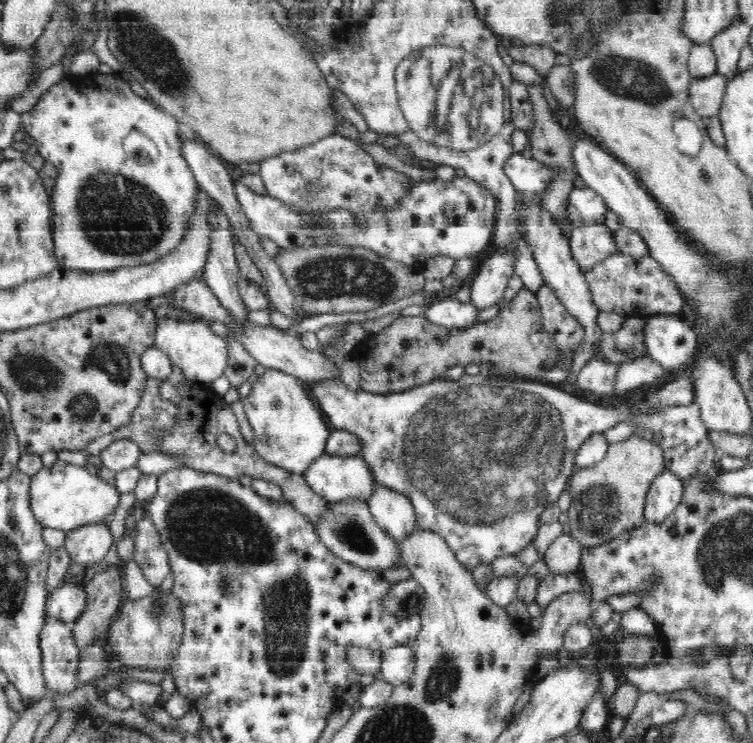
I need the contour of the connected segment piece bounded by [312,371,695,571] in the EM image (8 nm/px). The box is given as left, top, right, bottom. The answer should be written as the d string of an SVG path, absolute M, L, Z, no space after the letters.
M511 371L494 376L466 373L458 380L436 379L387 395L361 388L349 390L340 377L318 381L312 387L321 412L336 429L358 437L359 456L371 470L376 484L405 495L414 506L417 526L438 534L466 571L534 546L543 508L557 504L562 492L569 488L576 471L574 456L591 434L604 433L620 422L627 422L644 408L654 410L695 402L688 371L676 374L674 380L662 383L638 402L618 404L594 402L542 380L521 379Z

